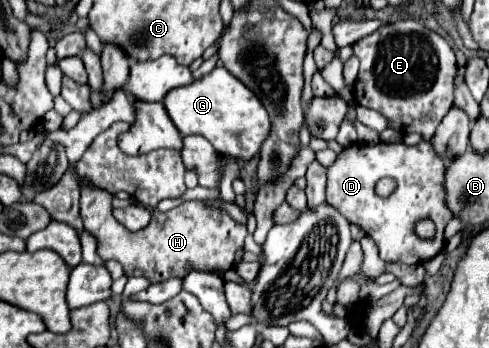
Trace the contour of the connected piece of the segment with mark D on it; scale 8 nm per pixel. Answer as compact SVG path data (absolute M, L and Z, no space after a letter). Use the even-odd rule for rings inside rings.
M420 142L416 146L400 144L354 144L346 148L344 154L328 168L328 186L326 186L326 200L336 204L344 216L352 224L358 224L380 248L380 258L390 262L404 262L404 264L422 264L432 256L440 254L446 238L444 228L446 222L452 218L452 212L444 208L444 162L434 152L430 142ZM390 176L398 182L398 188L392 196L380 198L374 192L374 186L380 178ZM420 218L430 218L436 224L436 238L434 240L420 240L414 234L414 224Z

